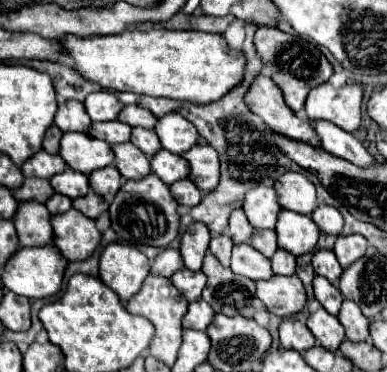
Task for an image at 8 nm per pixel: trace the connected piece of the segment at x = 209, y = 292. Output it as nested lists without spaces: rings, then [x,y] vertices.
[[[211,252],[205,256],[203,272],[207,276],[203,300],[215,312],[221,312],[225,316],[253,318],[255,312],[265,310],[265,304],[255,296],[255,282],[233,274],[231,268],[223,268]]]

